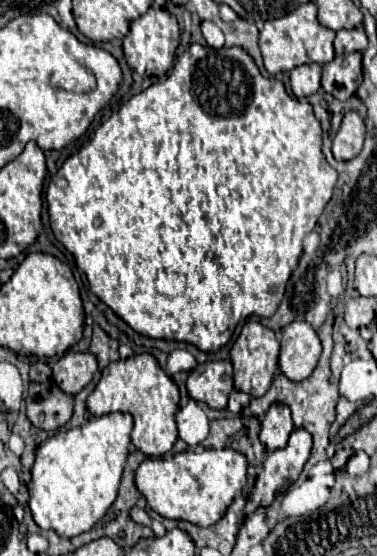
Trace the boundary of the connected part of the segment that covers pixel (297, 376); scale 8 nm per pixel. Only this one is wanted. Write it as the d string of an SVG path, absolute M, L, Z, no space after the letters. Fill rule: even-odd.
M293 322L281 330L279 370L293 382L301 382L311 376L321 354L321 342L305 322Z

